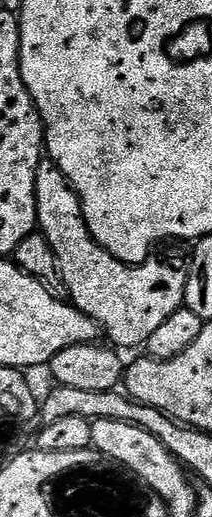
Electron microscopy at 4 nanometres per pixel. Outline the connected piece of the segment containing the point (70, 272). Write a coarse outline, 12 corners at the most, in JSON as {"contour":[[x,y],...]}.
{"contour":[[53,162],[38,230],[71,306],[116,348],[142,348],[184,306],[187,271],[122,263],[89,233]]}

